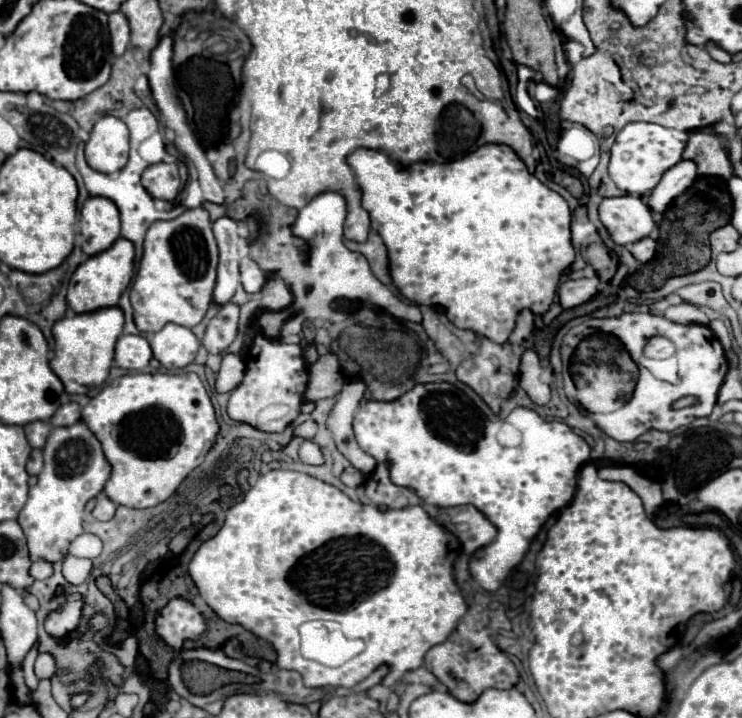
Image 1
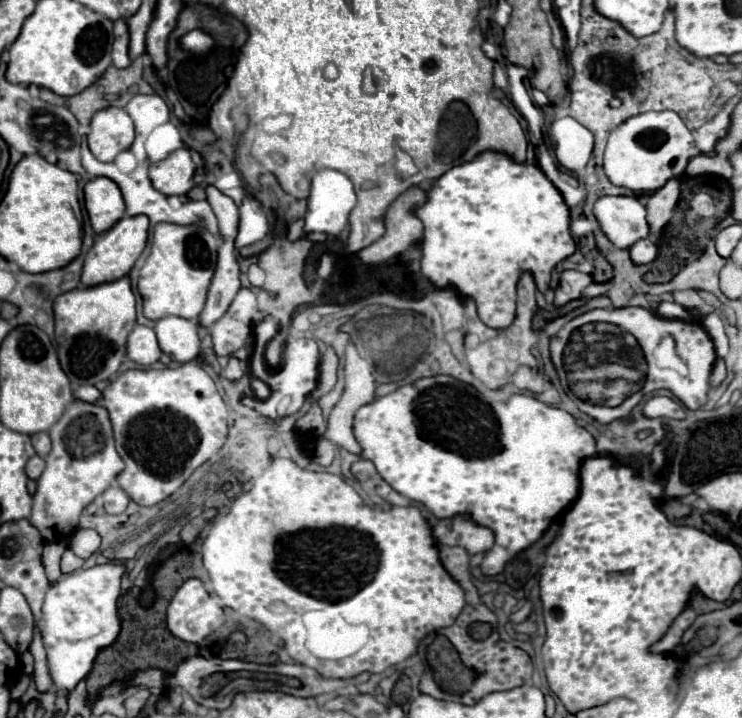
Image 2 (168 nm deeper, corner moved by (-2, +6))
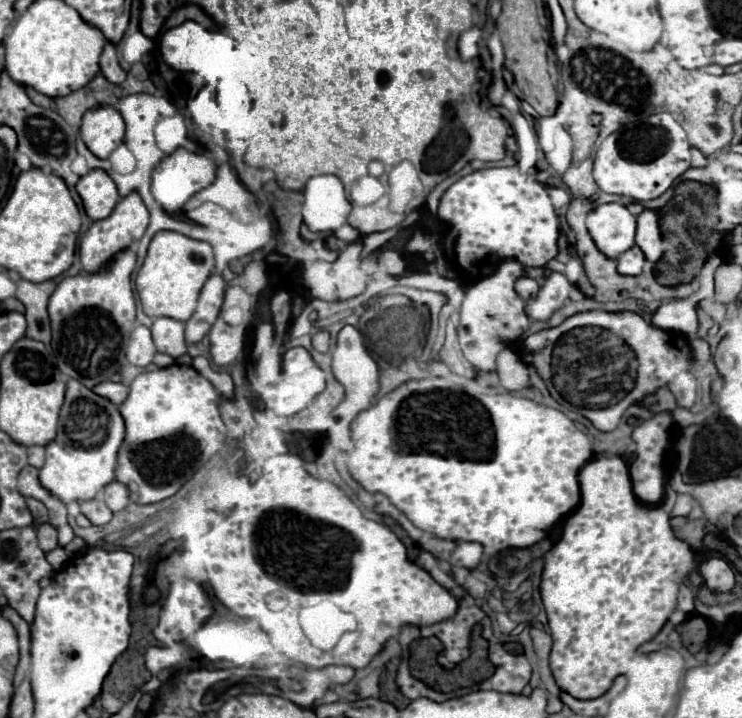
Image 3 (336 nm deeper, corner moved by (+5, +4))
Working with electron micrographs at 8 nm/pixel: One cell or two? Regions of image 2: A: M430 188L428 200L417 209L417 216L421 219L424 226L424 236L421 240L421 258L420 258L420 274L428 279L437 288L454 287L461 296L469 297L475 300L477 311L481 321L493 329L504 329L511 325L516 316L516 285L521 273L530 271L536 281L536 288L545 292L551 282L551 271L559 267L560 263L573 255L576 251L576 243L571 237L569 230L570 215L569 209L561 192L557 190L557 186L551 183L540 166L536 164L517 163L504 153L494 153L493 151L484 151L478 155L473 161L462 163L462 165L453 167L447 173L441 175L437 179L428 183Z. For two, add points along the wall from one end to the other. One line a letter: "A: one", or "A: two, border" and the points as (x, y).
A: one

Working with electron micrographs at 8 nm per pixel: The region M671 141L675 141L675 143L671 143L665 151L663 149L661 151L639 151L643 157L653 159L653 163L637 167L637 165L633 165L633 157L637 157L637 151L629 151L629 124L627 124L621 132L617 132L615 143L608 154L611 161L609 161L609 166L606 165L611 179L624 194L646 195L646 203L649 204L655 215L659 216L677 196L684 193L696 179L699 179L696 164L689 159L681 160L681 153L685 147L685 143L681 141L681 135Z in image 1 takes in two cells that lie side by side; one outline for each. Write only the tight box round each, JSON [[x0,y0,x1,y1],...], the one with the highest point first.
[[606,124,685,195],[646,159,699,216]]

